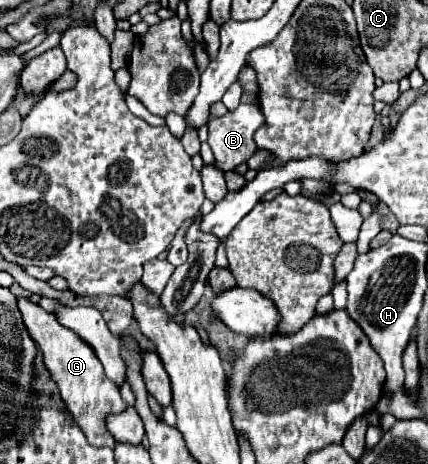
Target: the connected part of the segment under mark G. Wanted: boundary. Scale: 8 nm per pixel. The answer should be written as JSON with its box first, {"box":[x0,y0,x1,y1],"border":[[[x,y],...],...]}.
{"box":[18,296,126,446],"border":[[[20,296],[18,308],[22,312],[24,324],[32,336],[32,340],[38,344],[38,348],[44,354],[44,364],[50,370],[54,382],[58,384],[60,396],[66,402],[68,412],[80,424],[88,442],[92,446],[114,446],[114,438],[112,438],[112,434],[108,434],[108,430],[104,426],[104,414],[124,410],[126,402],[122,400],[118,386],[112,380],[108,380],[108,376],[104,374],[102,362],[98,360],[92,346],[86,344],[80,336],[76,336],[74,330],[62,326],[58,322],[56,314],[46,312],[40,304],[32,302],[30,298]]]}

